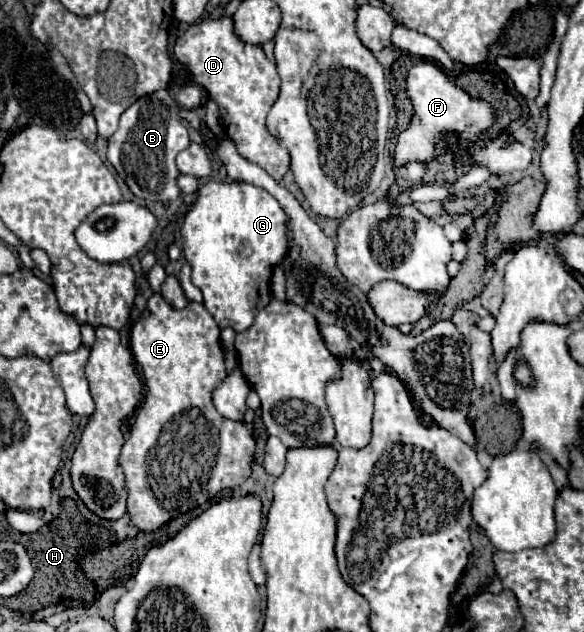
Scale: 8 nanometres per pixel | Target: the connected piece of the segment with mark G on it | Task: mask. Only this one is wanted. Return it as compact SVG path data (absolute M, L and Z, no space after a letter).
M207 182L199 188L199 196L191 210L185 214L181 226L183 256L191 264L193 284L203 292L203 304L207 312L215 318L219 328L233 328L235 332L253 326L257 310L261 310L271 294L269 280L271 270L285 256L289 246L289 218L281 210L279 202L265 190L247 182Z

